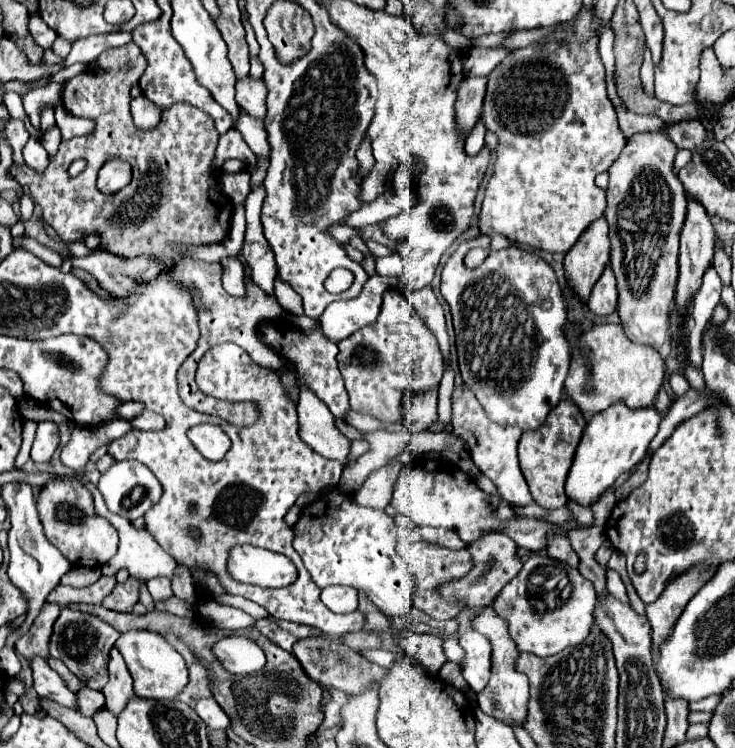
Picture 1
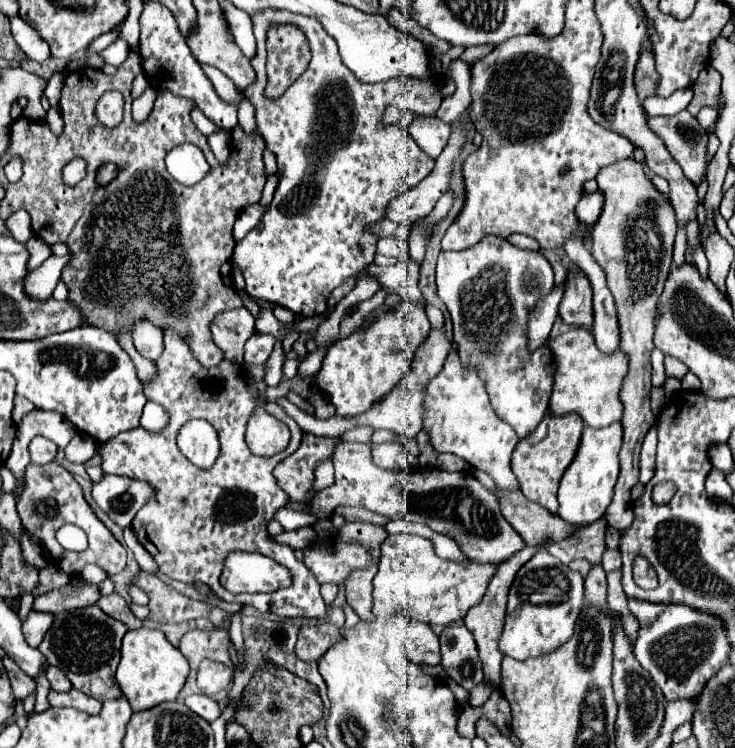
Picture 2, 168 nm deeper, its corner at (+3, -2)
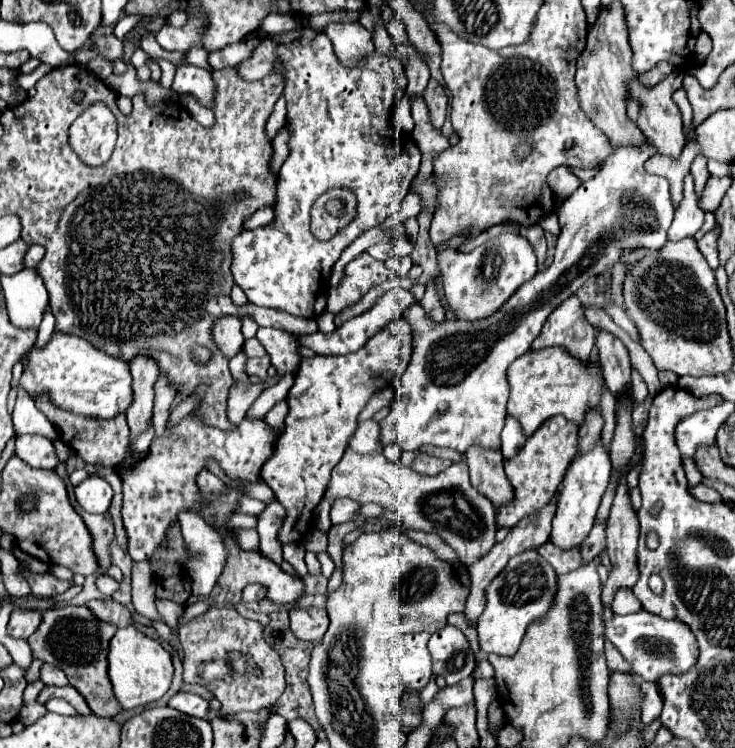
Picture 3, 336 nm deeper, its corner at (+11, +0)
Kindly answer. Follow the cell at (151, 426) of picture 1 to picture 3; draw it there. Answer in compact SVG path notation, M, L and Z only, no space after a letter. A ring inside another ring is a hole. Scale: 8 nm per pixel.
M54 333L44 349L30 351L28 367L24 369L20 383L34 397L48 393L56 405L74 413L84 413L86 417L114 417L116 413L128 411L132 401L132 377L128 365L94 349L80 337L64 333Z

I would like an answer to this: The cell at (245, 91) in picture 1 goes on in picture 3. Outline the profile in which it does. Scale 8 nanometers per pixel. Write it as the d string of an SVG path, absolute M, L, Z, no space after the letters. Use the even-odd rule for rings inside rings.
M194 7L190 11L190 15L188 15L188 25L184 29L176 29L172 25L164 25L156 33L156 41L166 51L180 51L180 53L184 53L192 45L202 47L202 35L198 31L200 31L200 11Z

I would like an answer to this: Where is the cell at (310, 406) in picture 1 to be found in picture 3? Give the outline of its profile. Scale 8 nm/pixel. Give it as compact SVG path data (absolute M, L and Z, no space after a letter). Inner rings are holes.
M346 449L340 463L332 469L332 479L324 499L314 509L314 519L318 529L328 531L330 527L328 511L332 501L338 497L354 499L360 505L370 501L380 503L386 509L398 513L398 519L404 525L420 531L436 531L450 547L458 551L458 557L466 567L470 567L476 559L484 557L484 553L492 549L492 543L496 543L494 505L470 485L466 461L454 463L452 467L448 467L444 473L436 477L424 477L412 471L410 467L388 461L378 451L360 455L360 453L352 453L352 449Z

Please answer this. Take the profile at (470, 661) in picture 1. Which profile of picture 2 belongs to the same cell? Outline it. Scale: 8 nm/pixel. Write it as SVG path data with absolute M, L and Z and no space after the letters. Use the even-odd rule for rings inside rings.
M458 623L448 625L440 633L442 665L456 683L472 691L482 681L482 667L474 635Z

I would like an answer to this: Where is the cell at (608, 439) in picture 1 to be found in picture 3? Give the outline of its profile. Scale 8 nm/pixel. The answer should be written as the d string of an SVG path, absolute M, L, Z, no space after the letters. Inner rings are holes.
M598 441L596 449L586 453L586 455L578 455L572 465L568 467L568 473L560 485L560 495L558 495L558 509L552 521L552 533L550 533L550 541L560 547L560 549L574 549L580 547L584 543L584 539L588 537L592 525L594 525L594 517L600 505L600 499L608 487L608 479L610 479L610 457L604 451L602 443Z

